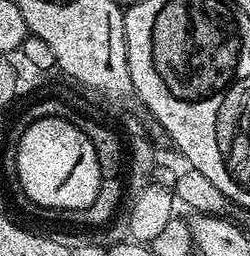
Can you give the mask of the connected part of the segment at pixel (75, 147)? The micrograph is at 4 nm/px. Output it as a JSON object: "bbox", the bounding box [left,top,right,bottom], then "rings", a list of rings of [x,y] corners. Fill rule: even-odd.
{"bbox":[16,115,102,211],"rings":[[[40,115],[24,129],[16,145],[16,177],[24,193],[44,209],[83,211],[94,203],[102,180],[94,143],[64,115]]]}

